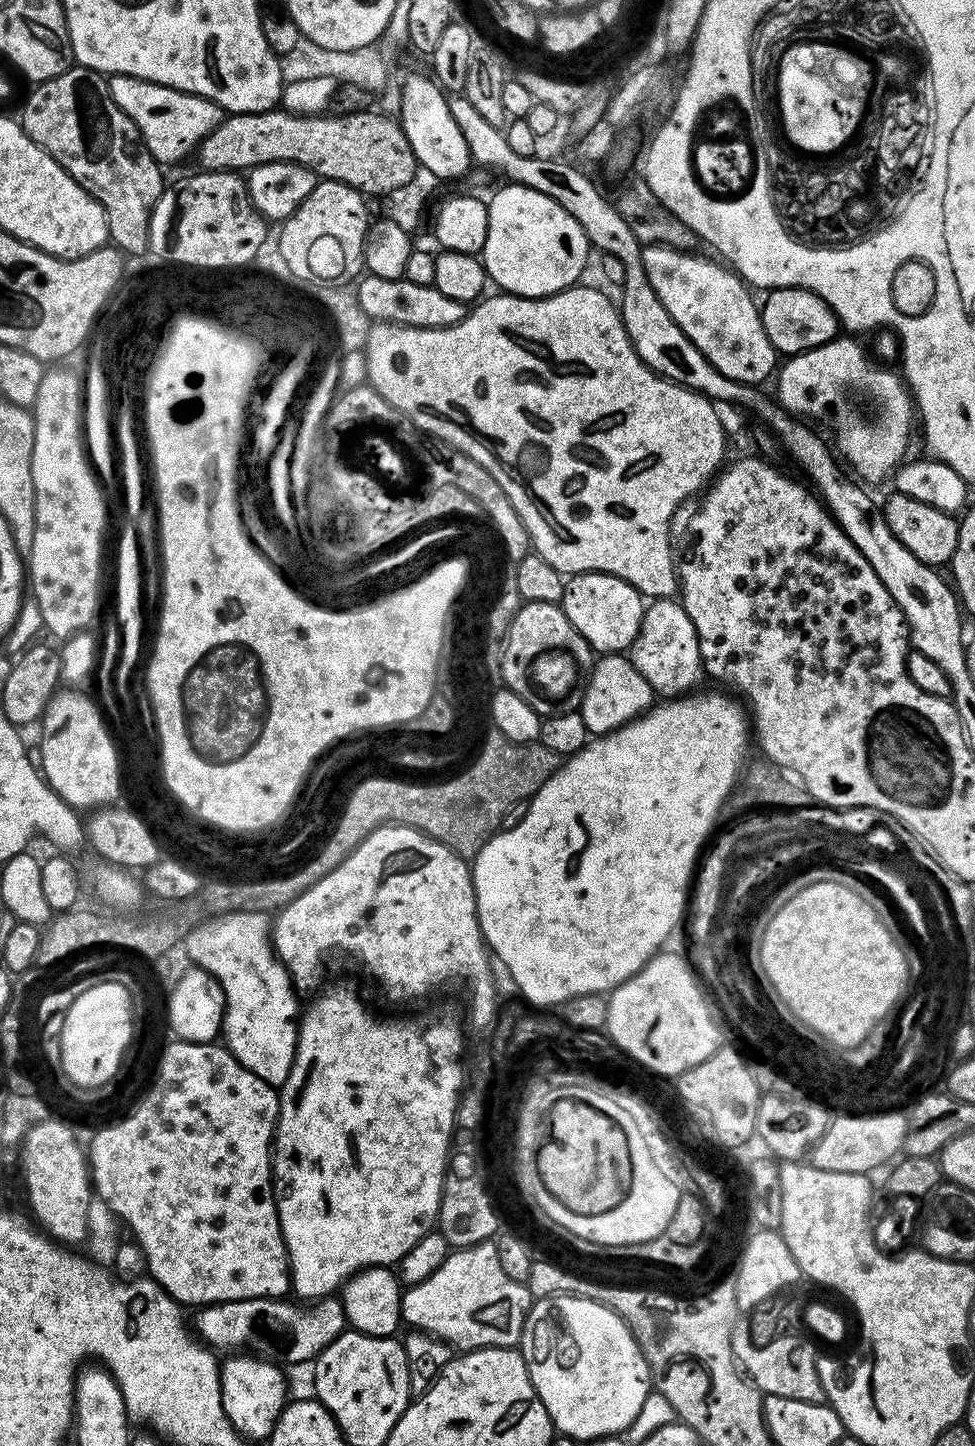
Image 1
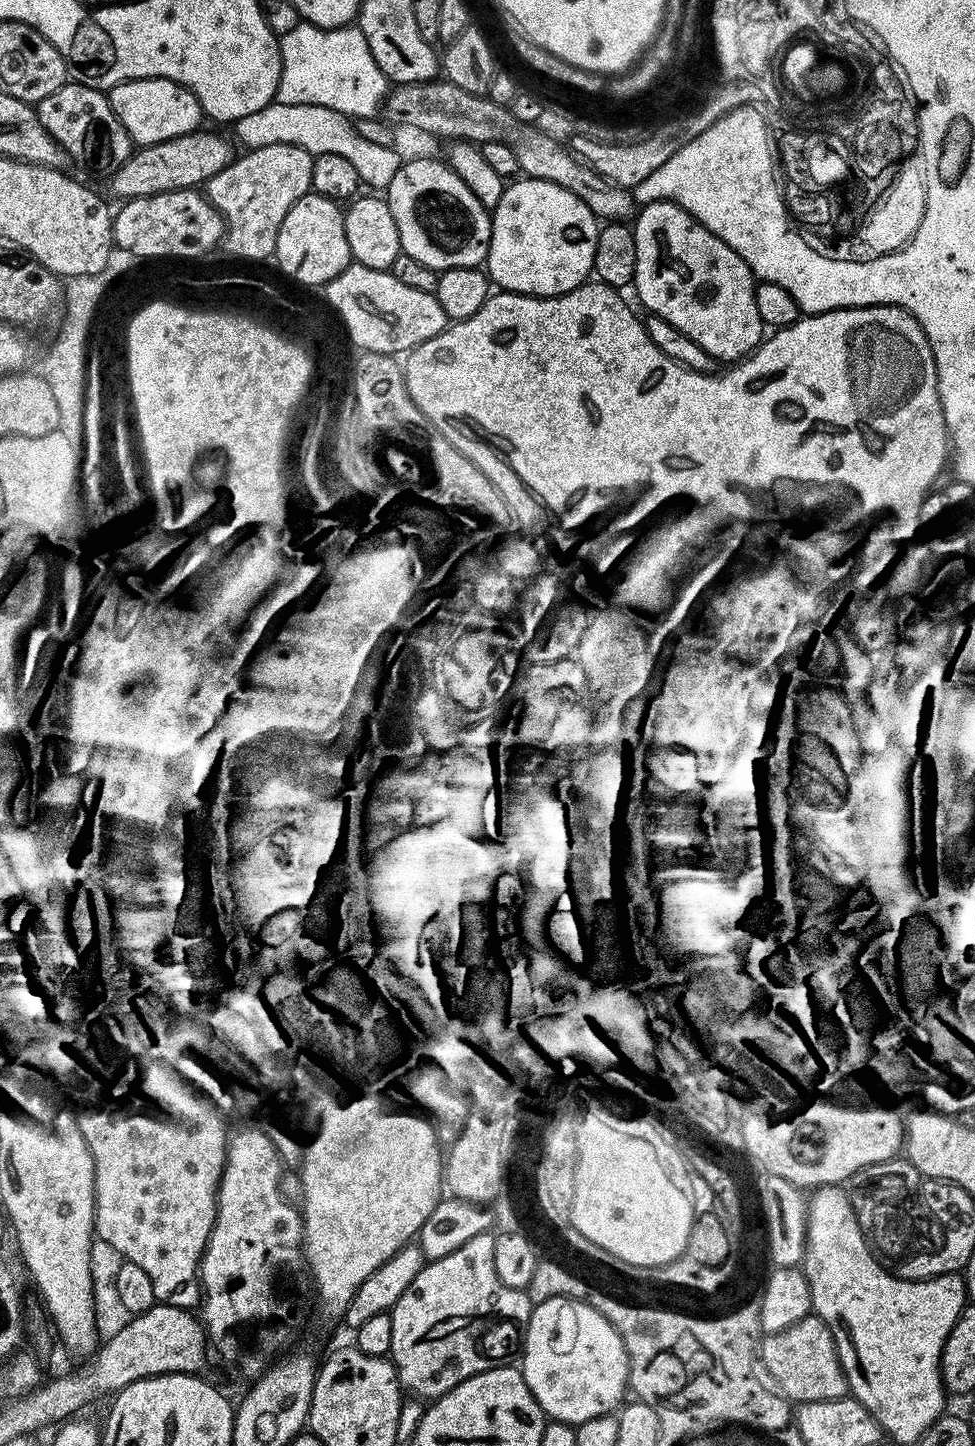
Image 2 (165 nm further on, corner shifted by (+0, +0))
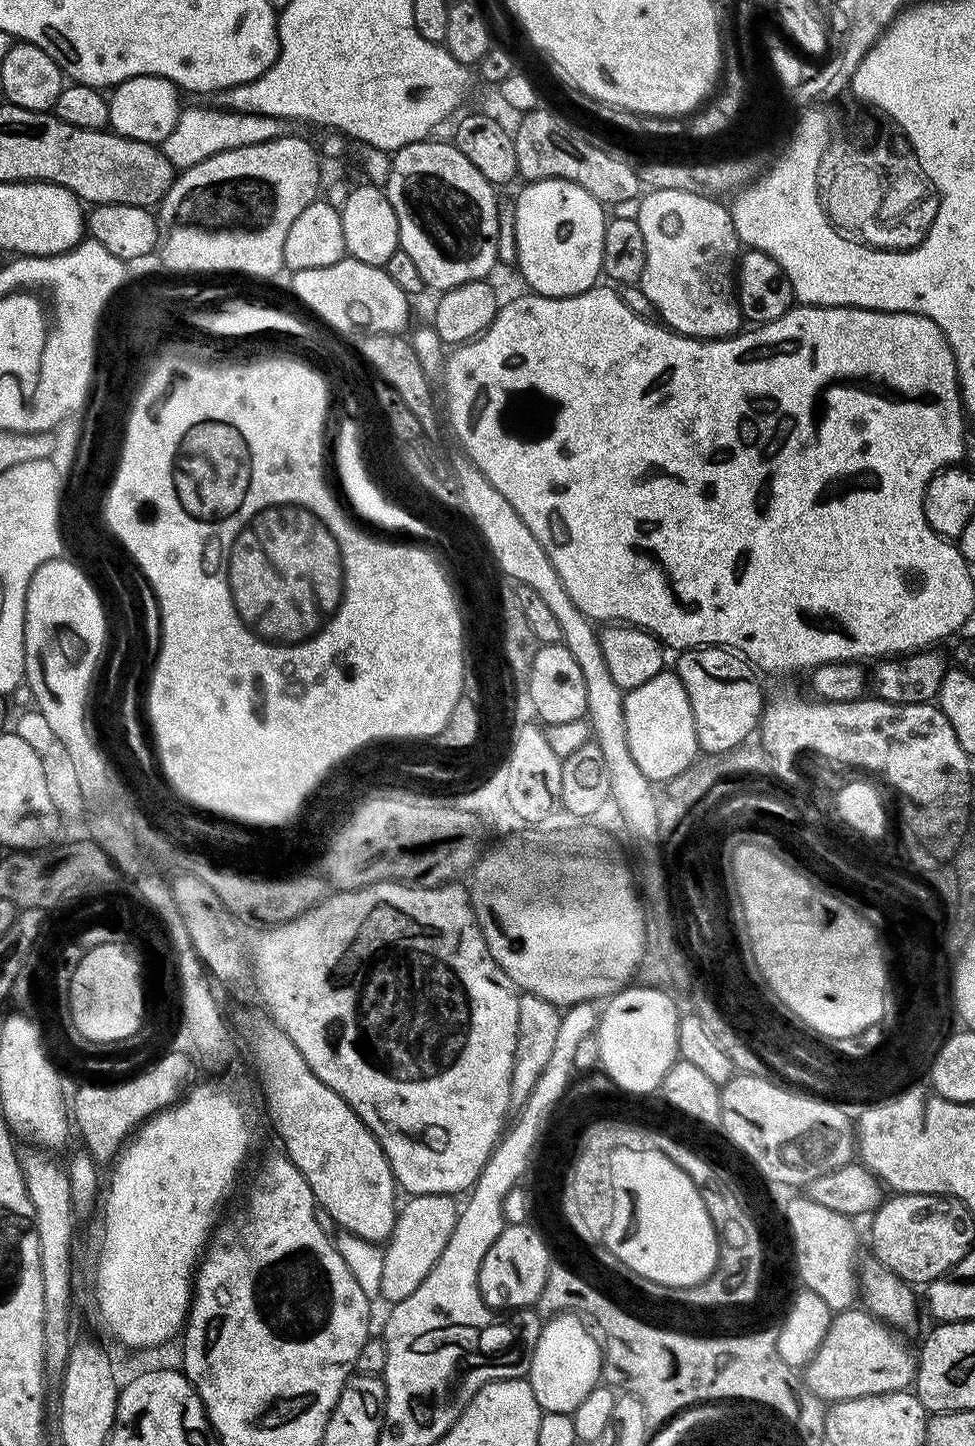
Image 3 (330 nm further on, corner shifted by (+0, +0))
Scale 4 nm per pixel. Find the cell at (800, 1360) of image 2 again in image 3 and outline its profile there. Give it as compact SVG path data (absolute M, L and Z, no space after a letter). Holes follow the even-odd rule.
M853 1306L845 1308L843 1312L835 1313L822 1344L818 1346L817 1352L807 1364L807 1391L813 1396L820 1397L824 1402L835 1402L911 1389L916 1378L918 1356L914 1348L900 1336L903 1335L897 1334L883 1320L879 1320L863 1307Z

